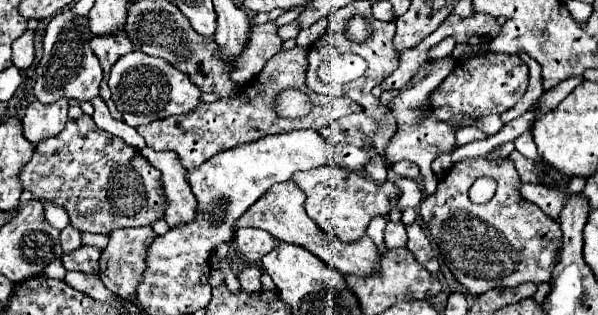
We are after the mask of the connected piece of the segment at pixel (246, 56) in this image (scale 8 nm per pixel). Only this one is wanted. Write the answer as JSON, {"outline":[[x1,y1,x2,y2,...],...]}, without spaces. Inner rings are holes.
{"outline":[[266,22,262,26,252,26,248,42,246,42,244,50,240,52,240,56,236,58,234,70,230,72,232,82,236,86,250,82,252,78,256,78,260,74,260,70,264,68,268,58,272,58,280,50,282,50,282,42,278,38,278,28,274,26,274,22]]}

